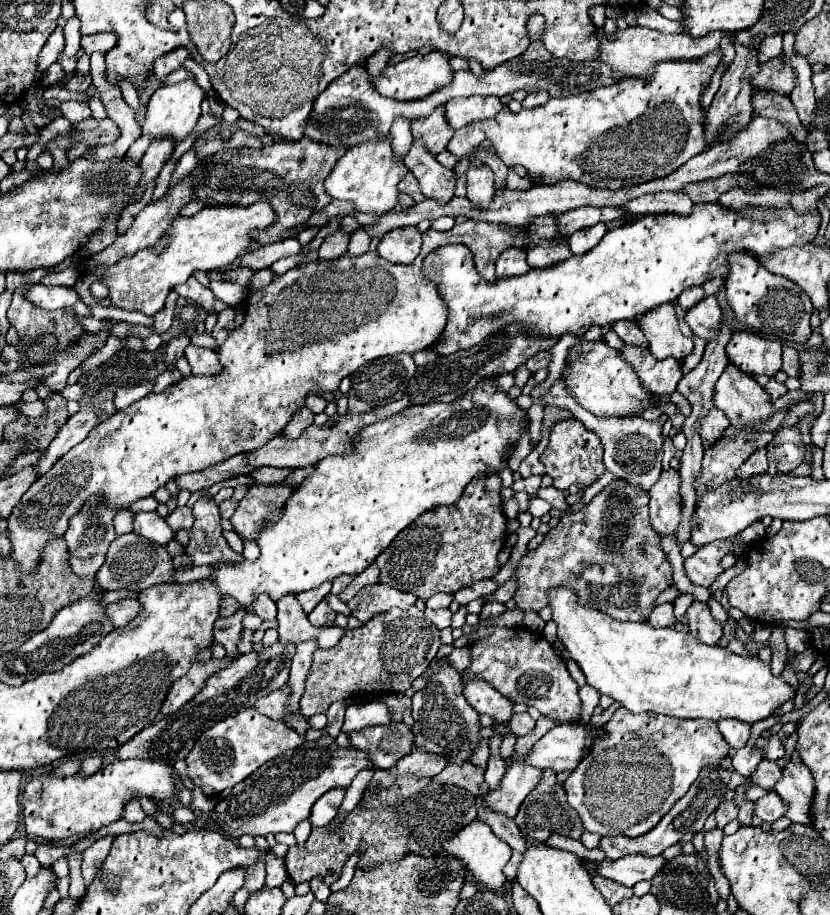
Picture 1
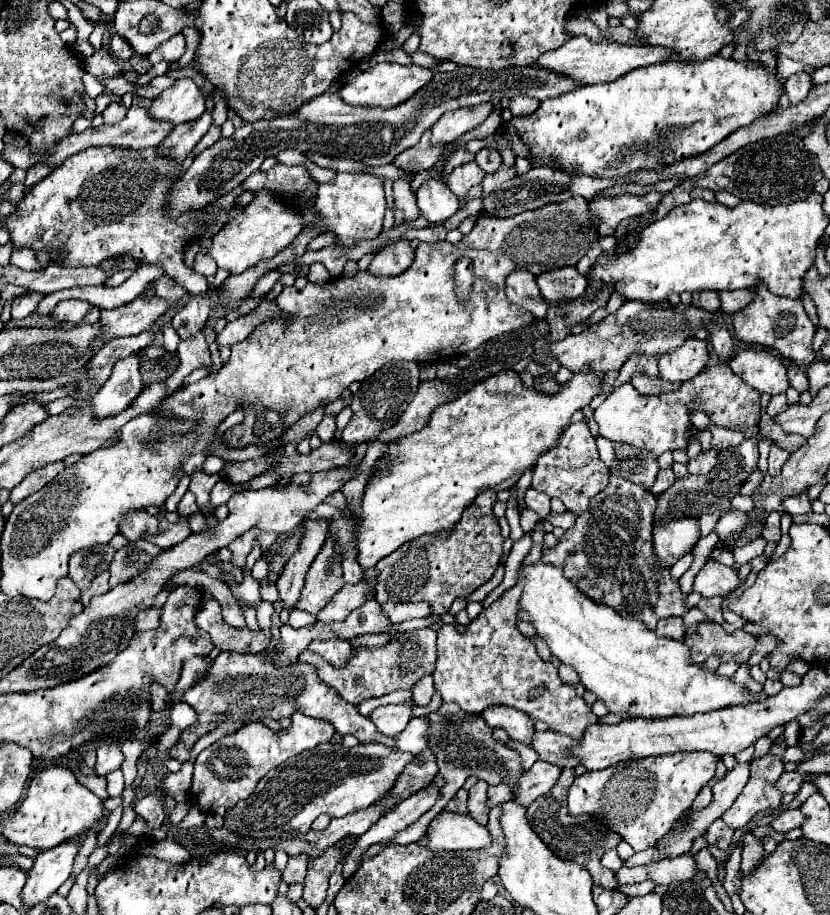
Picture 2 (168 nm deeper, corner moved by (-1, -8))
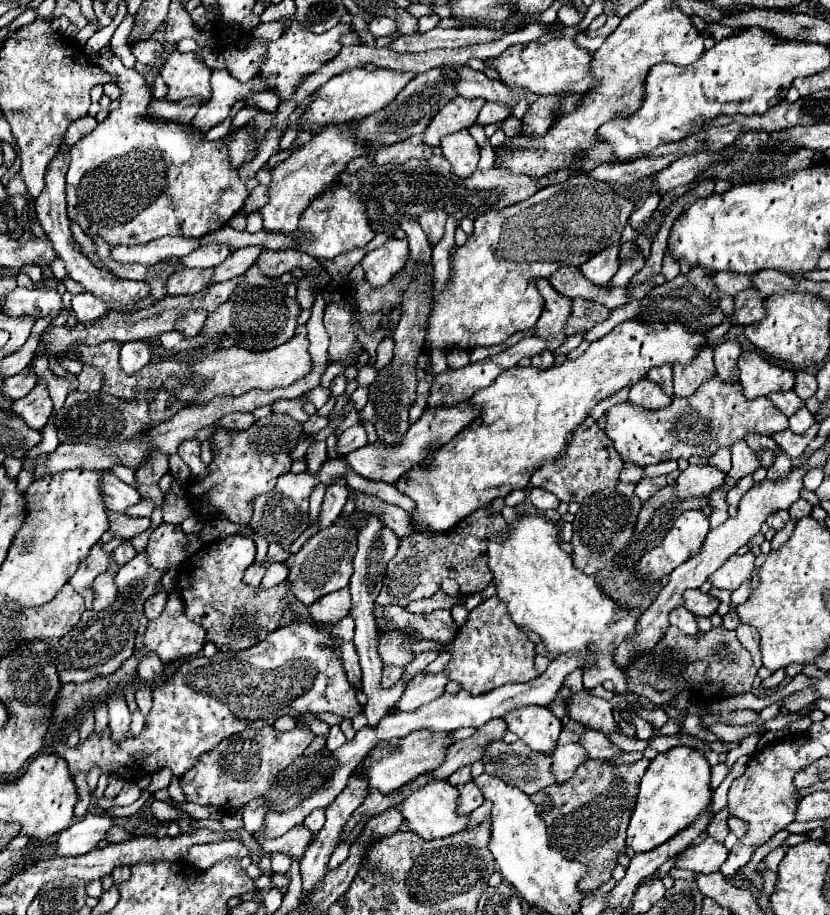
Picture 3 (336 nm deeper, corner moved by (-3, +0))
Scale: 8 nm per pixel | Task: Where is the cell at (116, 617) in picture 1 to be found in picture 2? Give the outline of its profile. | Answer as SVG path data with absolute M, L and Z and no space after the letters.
M160 607L144 609L144 611L138 613L138 617L134 619L136 633L140 633L140 631L148 631L148 629L156 629L156 627L158 627L158 621L160 621Z

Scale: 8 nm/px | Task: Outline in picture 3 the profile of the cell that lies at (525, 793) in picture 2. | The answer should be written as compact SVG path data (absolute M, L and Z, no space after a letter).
M578 743L572 745L558 745L552 753L552 773L556 775L556 783L568 781L574 771L588 759L584 749Z

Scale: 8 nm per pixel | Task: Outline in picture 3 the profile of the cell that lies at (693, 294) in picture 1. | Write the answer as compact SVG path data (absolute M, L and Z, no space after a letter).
M714 273L714 281L718 287L718 293L728 293L736 295L748 287L752 287L752 277L754 275L740 275L740 273Z

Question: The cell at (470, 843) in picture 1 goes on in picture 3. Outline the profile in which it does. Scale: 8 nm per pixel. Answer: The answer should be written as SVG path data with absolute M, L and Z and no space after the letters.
M432 779L418 791L406 795L396 807L400 807L400 813L412 833L418 833L422 839L438 839L438 837L450 837L462 829L466 829L468 815L458 815L456 813L456 797L458 789L450 785L450 781L440 781Z

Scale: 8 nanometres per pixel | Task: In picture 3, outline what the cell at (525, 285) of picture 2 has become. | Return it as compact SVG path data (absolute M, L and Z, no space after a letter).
M538 279L536 287L542 293L546 305L544 305L540 319L536 321L534 335L544 337L548 341L548 351L556 353L558 347L568 339L564 329L566 329L566 321L572 313L572 299L556 293L556 289L548 281Z

